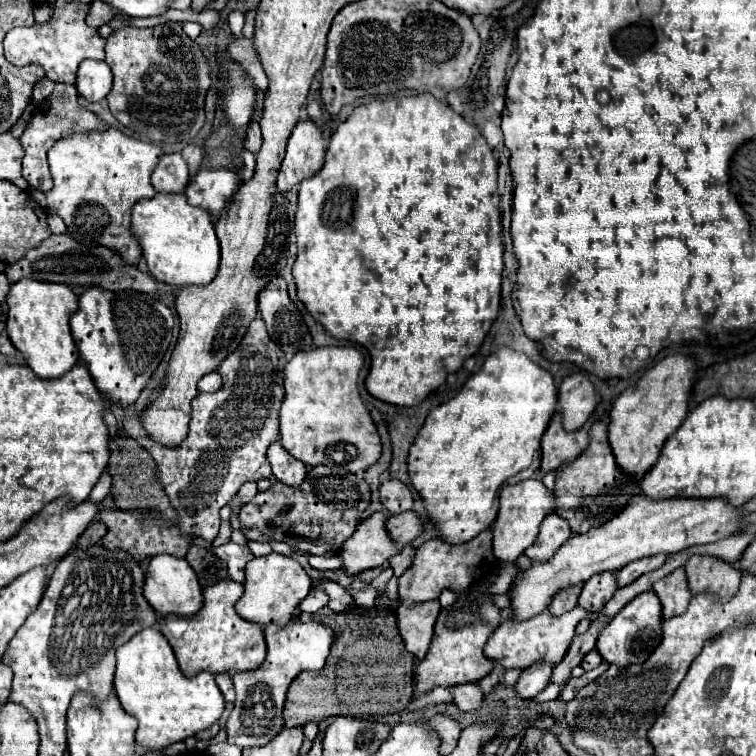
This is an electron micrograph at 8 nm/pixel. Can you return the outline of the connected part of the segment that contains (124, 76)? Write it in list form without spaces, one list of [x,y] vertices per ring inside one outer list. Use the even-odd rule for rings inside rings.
[[[166,22],[154,28],[124,26],[106,38],[106,64],[114,74],[114,84],[106,96],[118,122],[150,142],[190,142],[204,126],[204,96],[210,86],[210,70],[198,44],[182,32],[182,22]]]

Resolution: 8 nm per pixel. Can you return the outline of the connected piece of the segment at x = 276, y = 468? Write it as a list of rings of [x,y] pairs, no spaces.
[[[274,442],[268,448],[268,460],[272,464],[272,474],[274,474],[276,480],[290,484],[290,486],[298,486],[304,480],[306,466],[300,460],[292,458],[284,450],[284,446],[280,446],[280,442]]]

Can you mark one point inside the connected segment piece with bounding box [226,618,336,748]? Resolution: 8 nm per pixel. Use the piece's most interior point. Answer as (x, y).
(257, 716)

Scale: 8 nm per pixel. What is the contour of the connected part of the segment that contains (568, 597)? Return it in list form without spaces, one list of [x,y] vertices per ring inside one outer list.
[[[574,584],[574,586],[568,586],[568,588],[560,590],[556,596],[552,596],[552,602],[550,602],[548,610],[552,610],[554,616],[560,616],[560,614],[568,612],[570,608],[576,606],[580,590],[582,590],[582,584]]]

